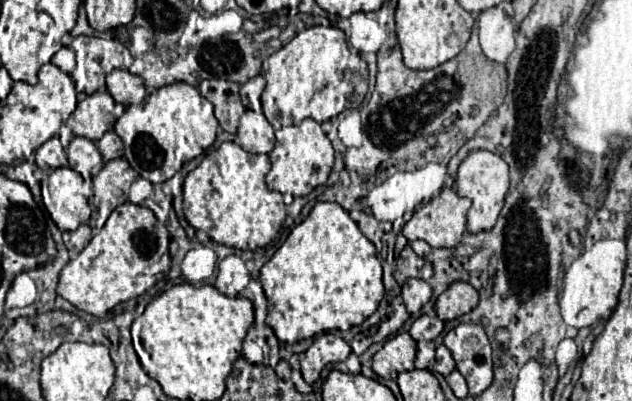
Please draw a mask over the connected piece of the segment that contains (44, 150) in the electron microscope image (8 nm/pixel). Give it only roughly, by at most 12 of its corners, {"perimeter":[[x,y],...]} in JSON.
{"perimeter":[[50,138],[36,150],[36,164],[42,170],[68,166],[66,152]]}

